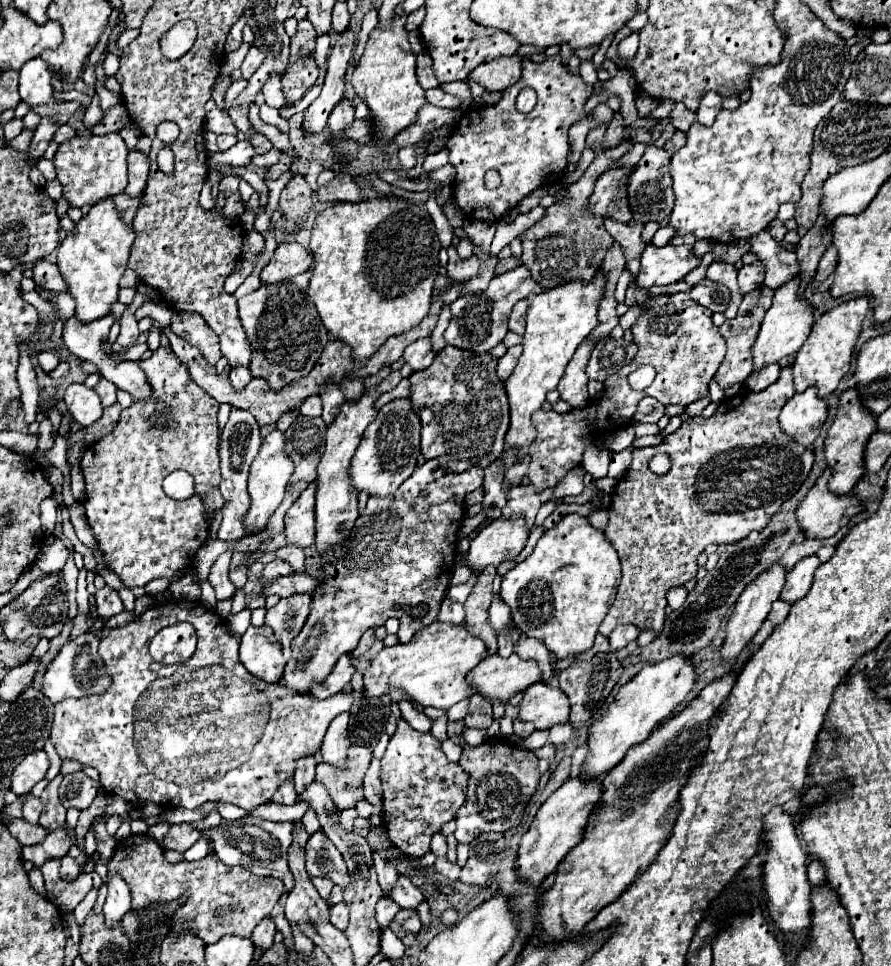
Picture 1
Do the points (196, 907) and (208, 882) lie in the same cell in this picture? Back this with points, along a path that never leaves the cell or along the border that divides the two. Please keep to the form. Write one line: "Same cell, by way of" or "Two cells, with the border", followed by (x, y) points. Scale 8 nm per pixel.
Same cell, by way of (196, 901)

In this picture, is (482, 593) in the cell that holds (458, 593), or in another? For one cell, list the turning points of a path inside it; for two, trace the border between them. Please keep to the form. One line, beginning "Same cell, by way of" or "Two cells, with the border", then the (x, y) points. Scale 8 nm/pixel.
Two cells, with the border (464, 604), (465, 600), (467, 600), (469, 594), (471, 594), (473, 588), (475, 587), (475, 584), (477, 583), (479, 576), (481, 575), (481, 571)

